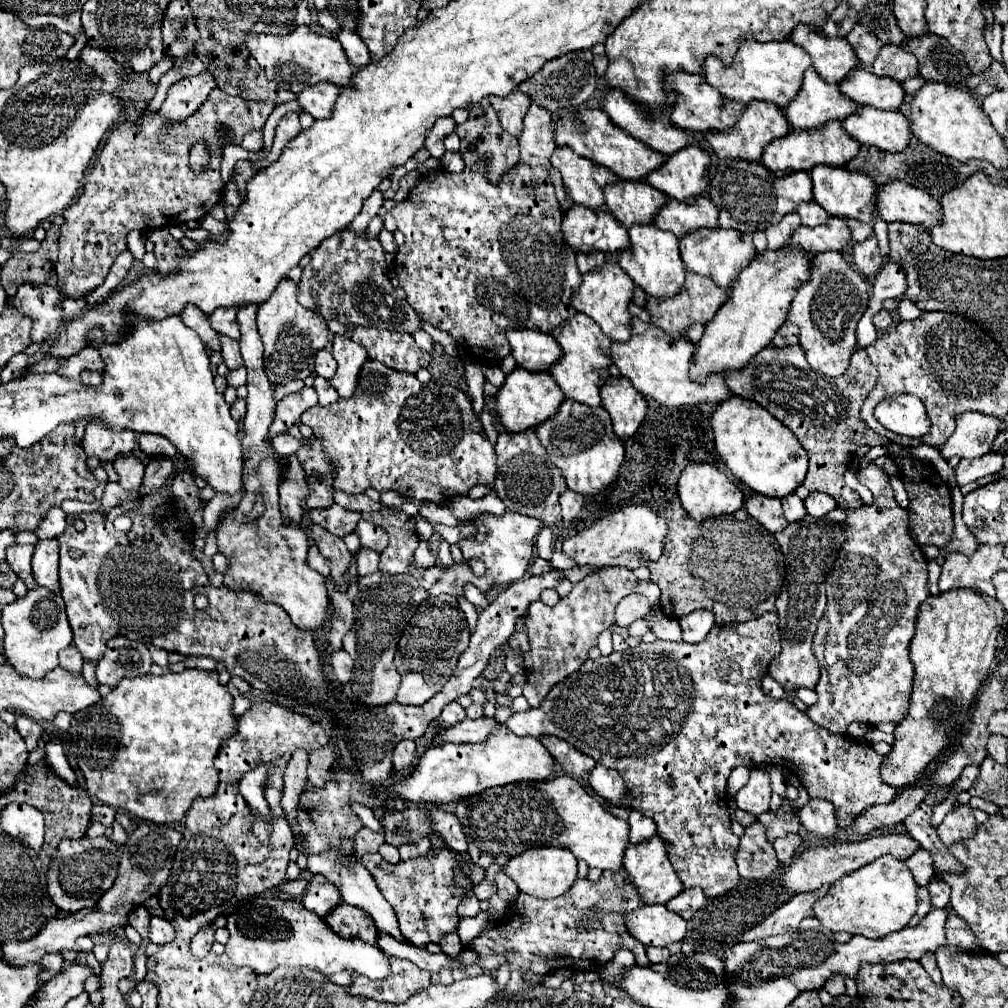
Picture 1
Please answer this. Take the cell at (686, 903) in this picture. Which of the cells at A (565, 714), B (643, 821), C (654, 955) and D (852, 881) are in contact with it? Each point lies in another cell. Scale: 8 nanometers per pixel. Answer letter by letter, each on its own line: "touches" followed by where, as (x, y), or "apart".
A: touches (699, 887)
B: apart
C: apart
D: apart

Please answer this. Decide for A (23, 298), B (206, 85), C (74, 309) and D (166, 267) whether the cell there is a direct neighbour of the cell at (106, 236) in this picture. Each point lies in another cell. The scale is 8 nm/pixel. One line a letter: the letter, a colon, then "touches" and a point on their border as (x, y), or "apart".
A: touches (56, 283)
B: touches (199, 106)
C: touches (75, 297)
D: touches (157, 227)

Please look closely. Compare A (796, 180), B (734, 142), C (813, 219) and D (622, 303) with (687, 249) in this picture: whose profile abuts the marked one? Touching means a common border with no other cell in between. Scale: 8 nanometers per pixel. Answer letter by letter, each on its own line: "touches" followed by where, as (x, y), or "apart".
A: touches (736, 230)
B: apart
C: apart
D: apart

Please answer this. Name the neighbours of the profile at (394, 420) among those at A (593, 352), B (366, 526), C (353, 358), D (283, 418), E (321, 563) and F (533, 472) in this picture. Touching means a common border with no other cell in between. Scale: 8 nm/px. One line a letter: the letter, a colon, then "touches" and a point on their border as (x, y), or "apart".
A: apart
B: apart
C: touches (356, 383)
D: touches (305, 411)
E: apart
F: touches (496, 465)

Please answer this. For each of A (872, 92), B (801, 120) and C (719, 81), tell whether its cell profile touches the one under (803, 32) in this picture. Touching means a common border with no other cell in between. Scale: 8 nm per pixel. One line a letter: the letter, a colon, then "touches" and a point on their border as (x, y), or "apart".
A: touches (849, 72)
B: touches (823, 77)
C: touches (803, 49)

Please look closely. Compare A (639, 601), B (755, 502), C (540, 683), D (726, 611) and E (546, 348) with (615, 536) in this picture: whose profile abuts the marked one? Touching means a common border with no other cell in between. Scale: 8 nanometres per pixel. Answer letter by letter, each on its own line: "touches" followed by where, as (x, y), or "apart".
A: apart
B: apart
C: touches (615, 565)
D: touches (663, 539)
E: apart

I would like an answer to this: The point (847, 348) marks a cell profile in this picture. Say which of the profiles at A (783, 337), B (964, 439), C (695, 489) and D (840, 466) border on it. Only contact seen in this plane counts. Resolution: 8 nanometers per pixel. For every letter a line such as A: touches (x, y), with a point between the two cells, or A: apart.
A: touches (797, 327)
B: apart
C: apart
D: touches (820, 371)

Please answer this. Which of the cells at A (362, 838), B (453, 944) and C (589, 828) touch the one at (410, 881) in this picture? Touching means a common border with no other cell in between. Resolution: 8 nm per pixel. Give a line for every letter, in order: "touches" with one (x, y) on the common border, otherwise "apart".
A: touches (367, 853)
B: touches (446, 934)
C: touches (478, 865)

